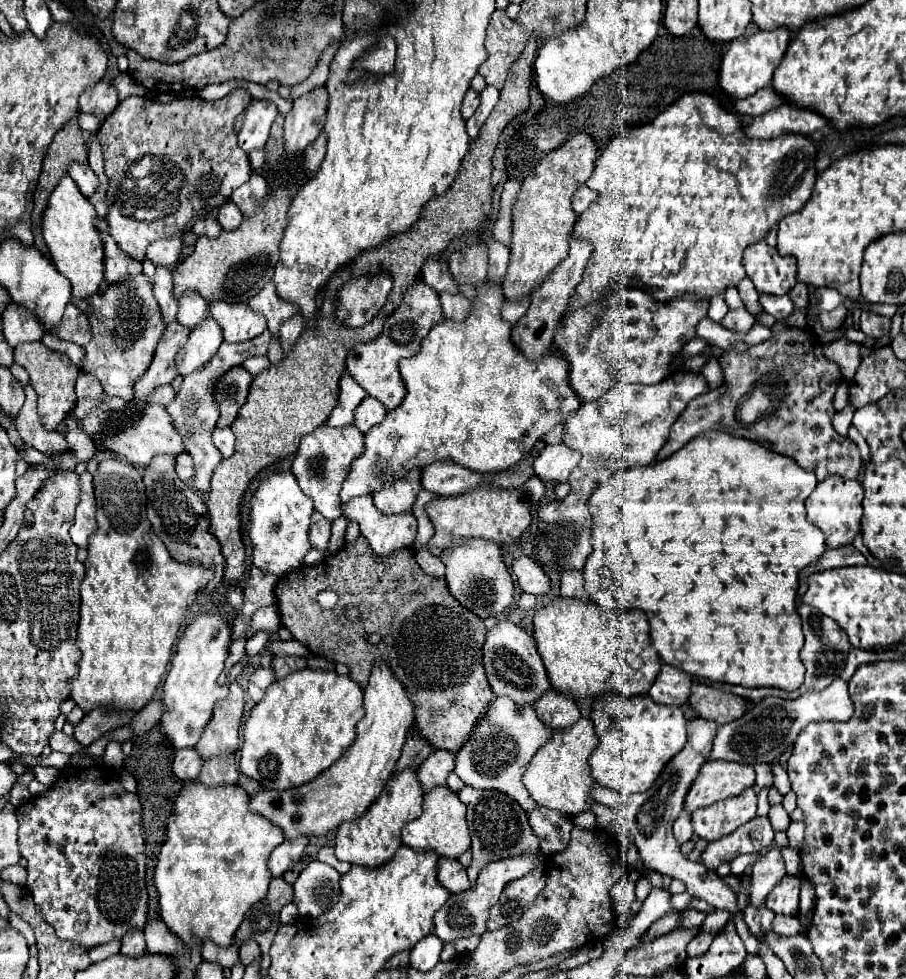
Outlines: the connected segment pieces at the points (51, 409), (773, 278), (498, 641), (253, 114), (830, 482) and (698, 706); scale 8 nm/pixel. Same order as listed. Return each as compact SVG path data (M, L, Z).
M28 342L28 344L16 346L14 348L14 360L20 366L24 366L26 372L30 374L32 388L38 394L38 414L40 414L44 428L54 430L76 404L74 384L76 384L76 378L78 378L78 366L74 366L68 356L46 348L42 342Z
M758 240L746 248L744 266L756 290L764 294L788 294L788 290L798 282L796 258L780 256L778 250L770 248L764 240Z
M500 620L494 628L486 632L484 642L484 668L494 694L510 696L518 704L534 704L548 688L550 680L544 668L544 662L536 650L536 642L530 634L526 634L520 626L512 624L510 620Z
M252 100L244 112L244 124L238 134L240 148L246 152L252 152L254 148L264 148L276 114L278 114L278 108L274 102Z
M828 476L828 480L822 480L816 490L806 500L806 514L812 524L816 524L826 534L826 544L830 548L838 548L844 544L852 544L854 536L860 530L860 518L862 518L862 498L864 488L858 480L844 480L842 476Z
M706 682L692 684L690 704L702 718L720 724L728 724L746 712L746 700L742 696L722 692Z

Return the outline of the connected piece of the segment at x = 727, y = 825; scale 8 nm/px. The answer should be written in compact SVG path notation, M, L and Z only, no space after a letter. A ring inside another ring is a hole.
M746 788L740 796L700 808L692 814L694 834L706 840L718 840L756 816L756 790Z

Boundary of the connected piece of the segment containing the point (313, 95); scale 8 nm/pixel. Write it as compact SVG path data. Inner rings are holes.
M318 86L292 102L292 110L284 122L286 154L302 152L322 132L328 108L328 90Z

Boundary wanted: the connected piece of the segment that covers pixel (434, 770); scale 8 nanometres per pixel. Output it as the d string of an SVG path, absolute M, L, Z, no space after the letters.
M434 750L418 768L418 780L424 792L434 786L444 786L452 770L454 770L454 754L448 750Z

